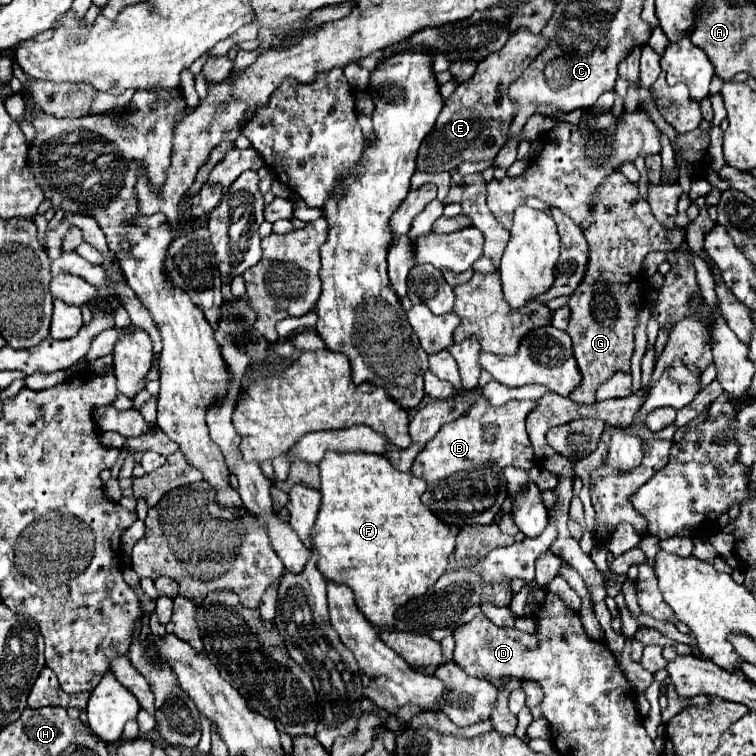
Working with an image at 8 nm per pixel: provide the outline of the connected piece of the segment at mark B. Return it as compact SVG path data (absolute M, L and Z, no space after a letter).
M476 394L470 412L450 424L444 424L436 438L424 446L414 460L412 474L428 484L442 480L442 506L438 518L444 524L490 524L494 520L506 498L502 470L506 466L524 470L534 466L534 450L524 426L526 414L534 406L534 400L510 400L504 406L494 408Z

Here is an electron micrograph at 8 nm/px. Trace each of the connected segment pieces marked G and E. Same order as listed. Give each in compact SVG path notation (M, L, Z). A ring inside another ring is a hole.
M612 172L596 192L592 210L594 222L584 230L590 244L590 262L580 288L570 300L570 324L566 332L572 338L574 356L582 372L580 386L570 394L578 404L594 404L596 388L610 380L618 370L630 372L634 350L634 328L644 302L646 276L642 260L648 252L674 252L684 240L686 230L666 230L652 214L648 202L638 196L638 186L630 184L622 172Z
M518 30L510 36L510 40L504 44L500 52L490 54L486 60L482 60L474 72L474 76L468 82L462 82L452 96L446 100L436 126L432 132L424 138L418 158L416 158L416 170L420 172L450 172L460 162L478 162L494 158L500 148L508 140L510 124L516 116L514 104L510 104L508 98L508 86L522 76L526 66L546 48L546 40L542 36L534 36L526 30Z

